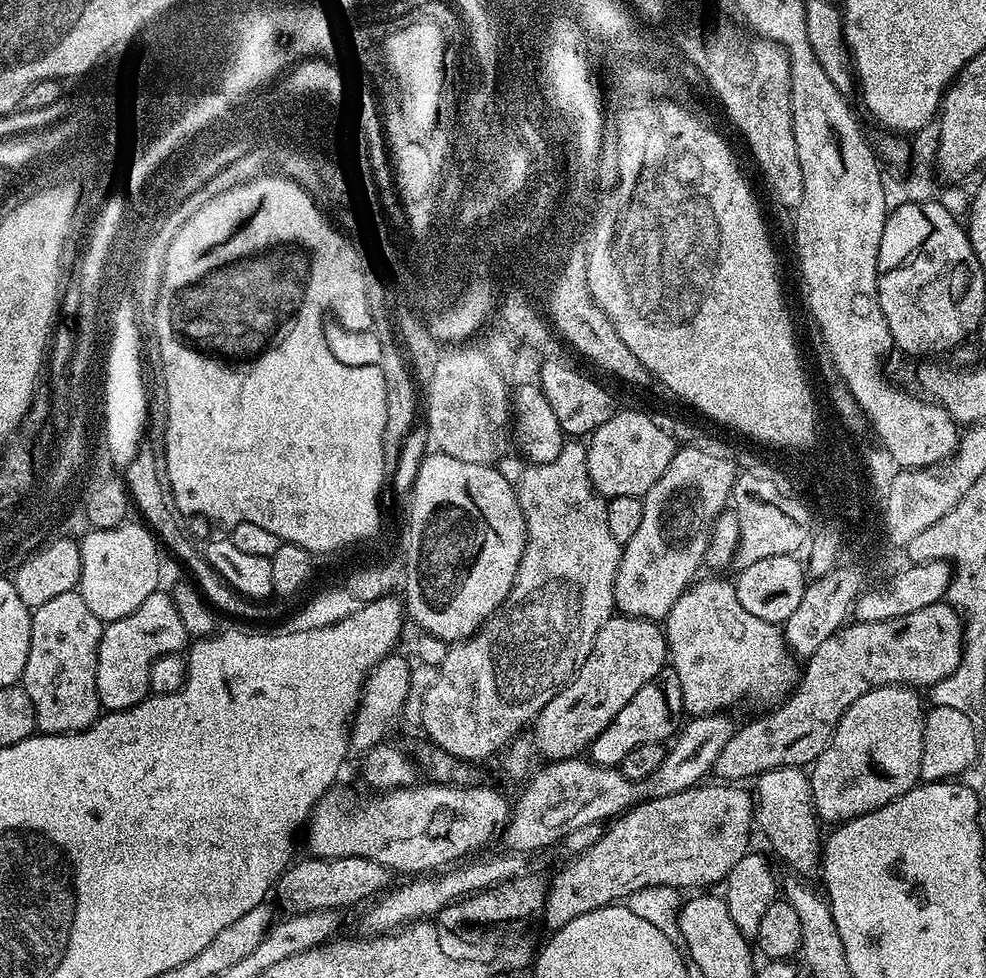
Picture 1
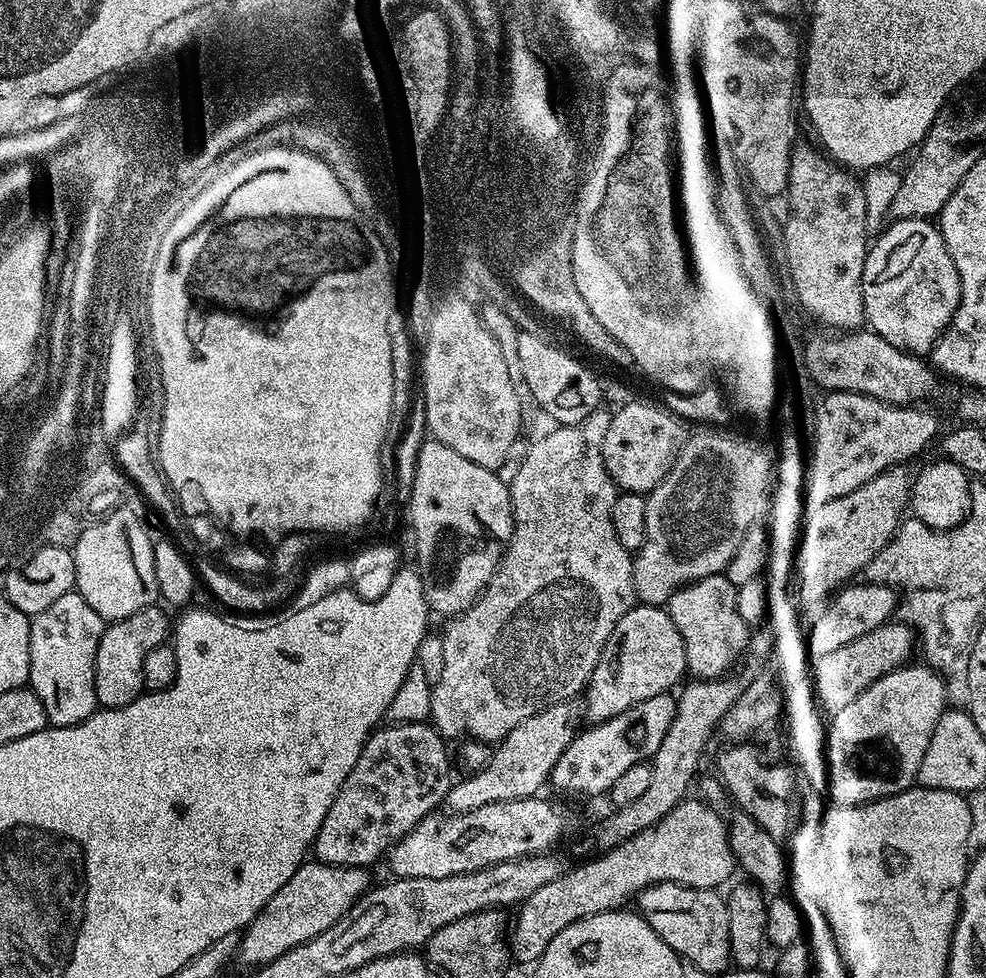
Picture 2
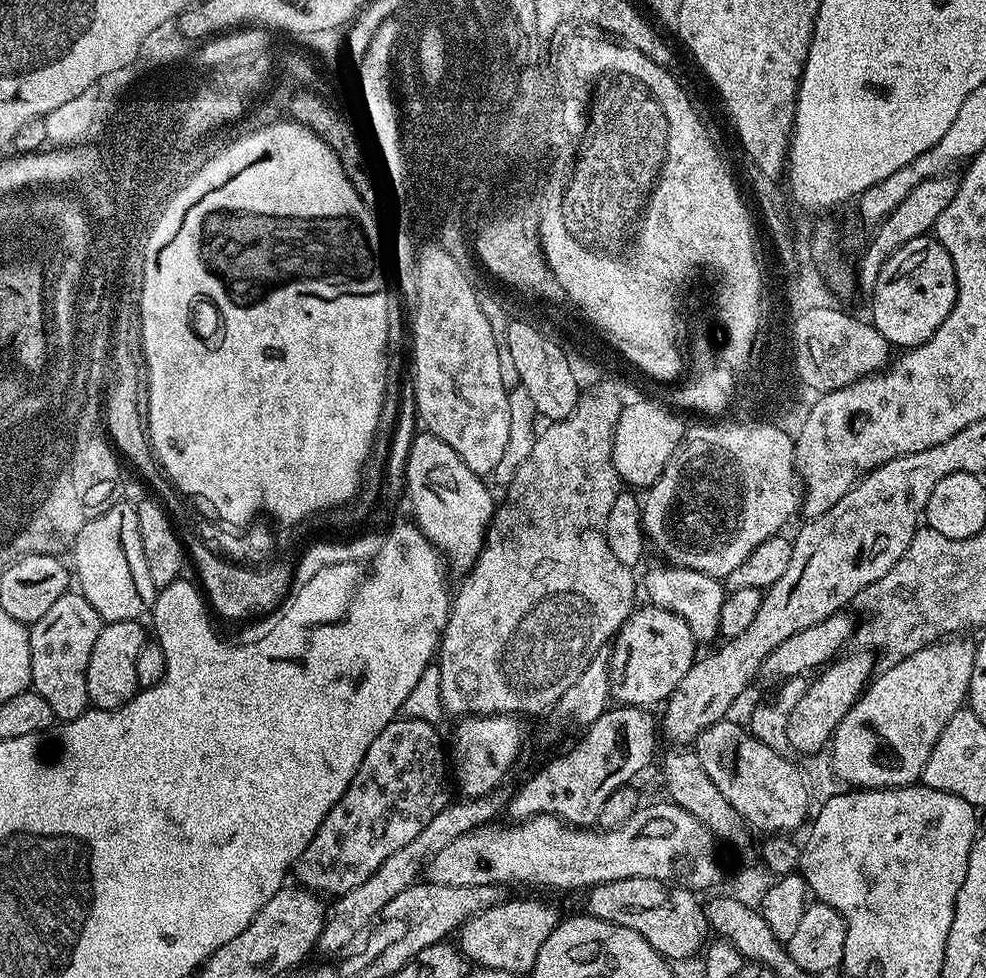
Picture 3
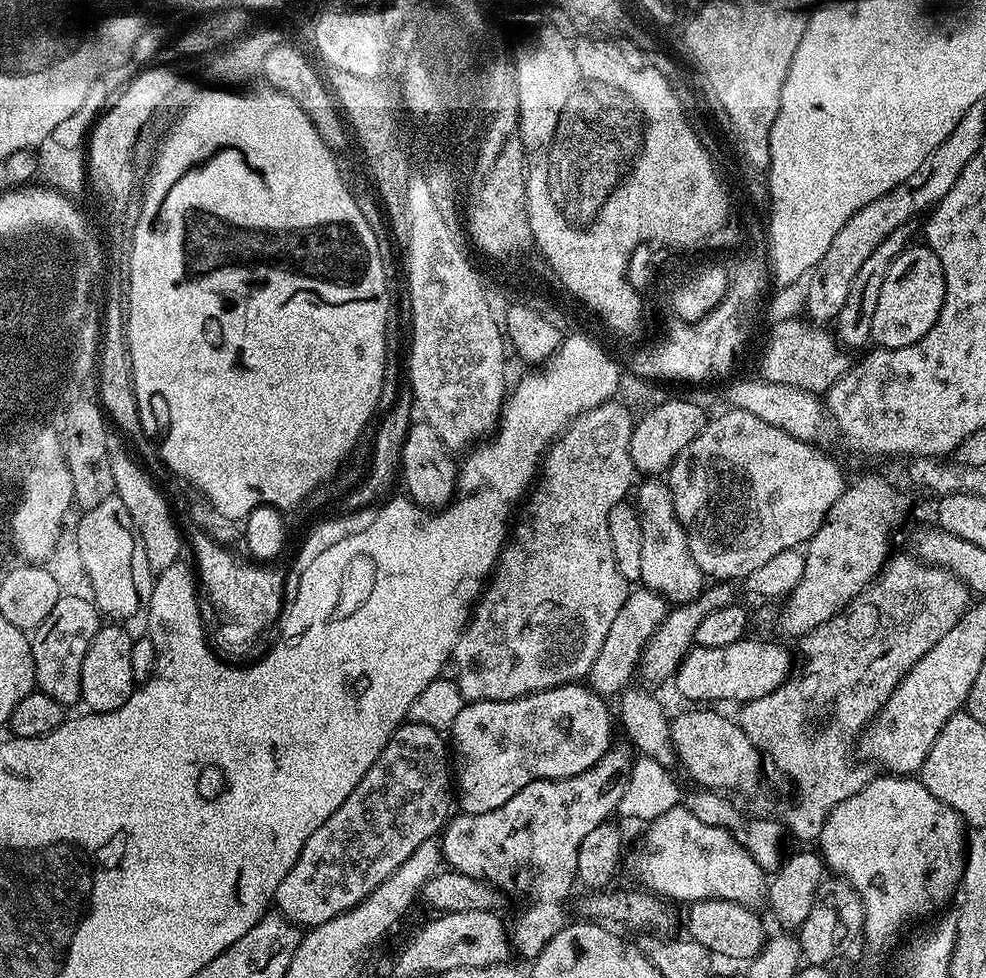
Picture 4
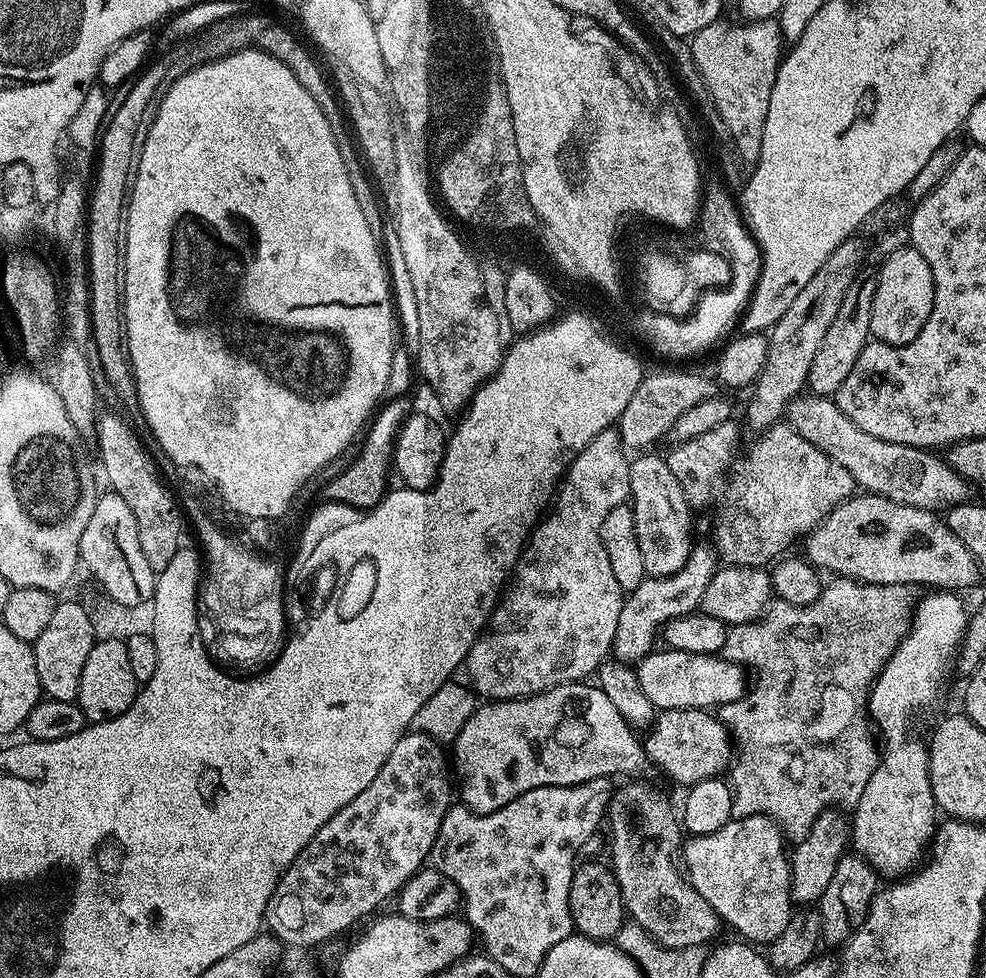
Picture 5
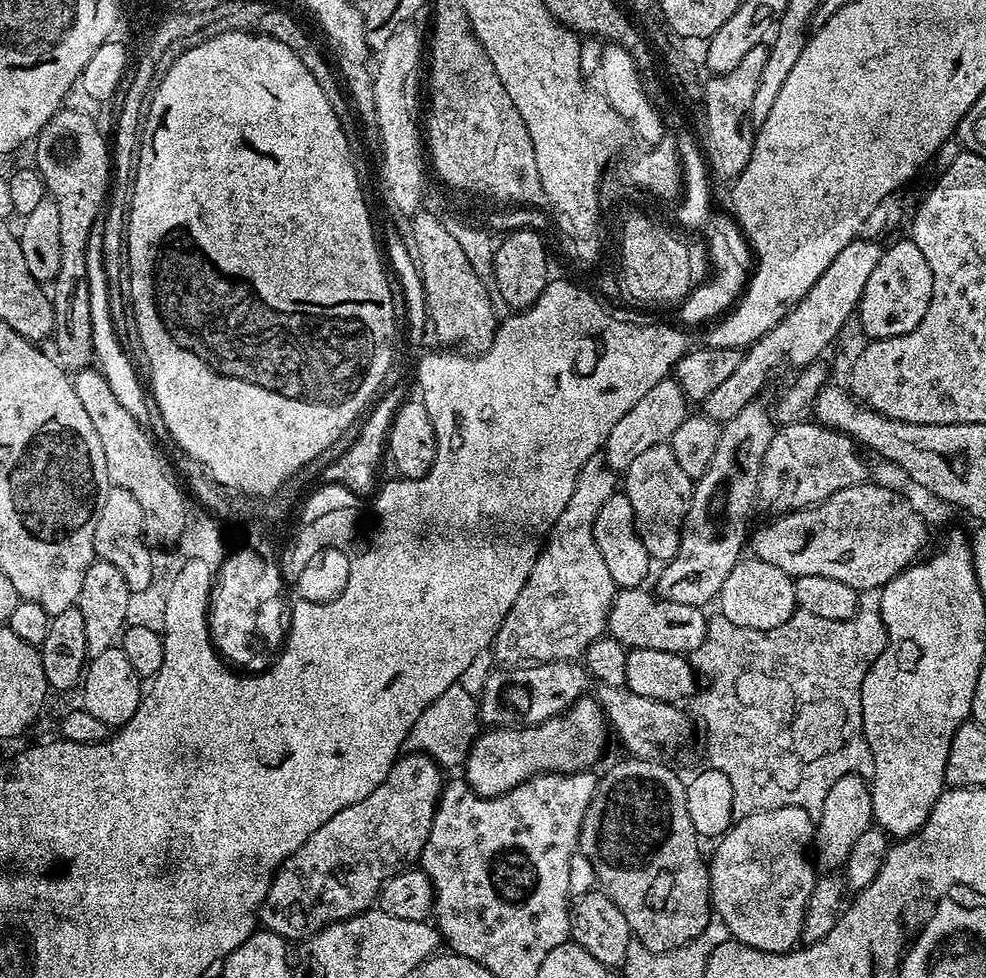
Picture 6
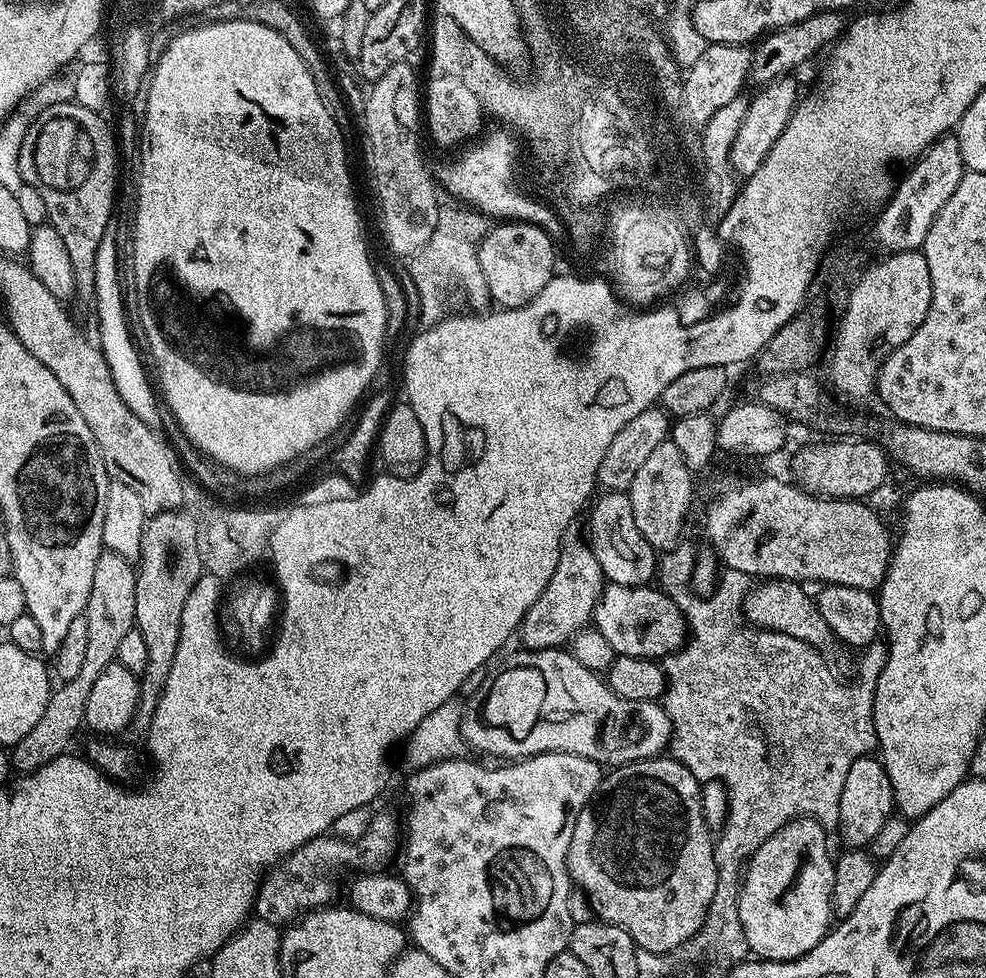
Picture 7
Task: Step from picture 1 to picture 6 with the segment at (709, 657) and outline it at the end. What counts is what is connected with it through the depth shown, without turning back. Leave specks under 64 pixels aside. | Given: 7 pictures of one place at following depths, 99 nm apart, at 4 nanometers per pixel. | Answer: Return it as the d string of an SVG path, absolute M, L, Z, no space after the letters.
M668 444L650 446L650 450L634 458L627 472L623 473L622 495L630 498L630 506L634 506L636 529L642 538L642 546L646 546L646 554L653 561L667 562L678 554L693 487L693 480L682 466L678 466L678 458L674 458Z

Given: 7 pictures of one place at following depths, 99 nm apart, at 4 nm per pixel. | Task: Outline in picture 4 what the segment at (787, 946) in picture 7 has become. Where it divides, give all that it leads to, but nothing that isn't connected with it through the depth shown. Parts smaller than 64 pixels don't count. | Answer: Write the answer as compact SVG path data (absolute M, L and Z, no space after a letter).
M677 806L662 814L647 825L640 845L629 851L626 856L626 868L641 880L647 891L669 901L684 900L695 902L698 900L725 900L738 902L747 908L755 909L756 904L763 905L768 894L769 877L754 862L747 850L735 835L718 826L708 826L701 819L696 818L685 806Z

